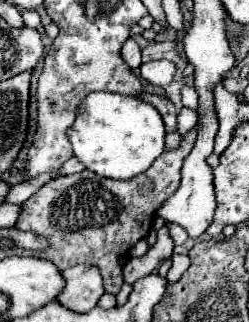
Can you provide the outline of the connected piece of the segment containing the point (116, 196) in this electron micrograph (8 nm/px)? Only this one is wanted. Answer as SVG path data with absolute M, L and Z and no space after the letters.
M198 123L190 133L182 135L178 149L166 149L162 157L158 157L142 177L134 177L134 181L106 181L88 169L54 179L24 203L24 211L16 227L46 237L50 241L50 249L36 251L36 255L52 261L60 271L78 263L96 265L104 277L106 293L116 295L124 283L118 257L126 255L128 249L136 241L144 239L152 229L154 211L160 209L160 205L180 185L182 161L194 147L196 137Z

